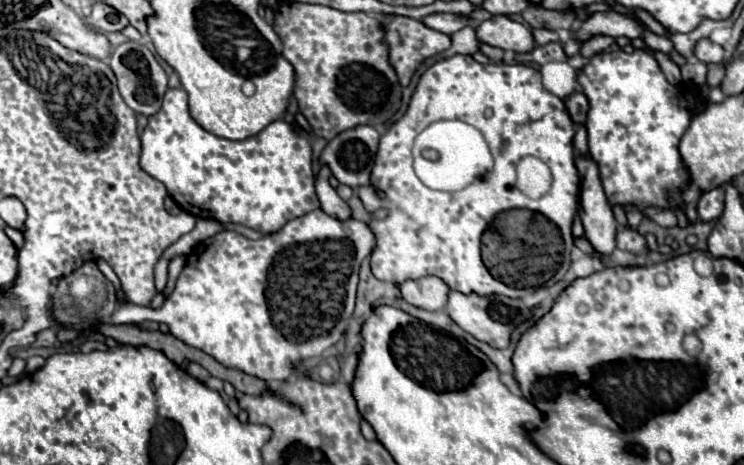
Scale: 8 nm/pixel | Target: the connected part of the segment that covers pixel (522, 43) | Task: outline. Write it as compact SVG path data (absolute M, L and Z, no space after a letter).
M492 16L476 28L480 42L514 52L528 52L534 48L534 36L530 28L510 20L508 16Z

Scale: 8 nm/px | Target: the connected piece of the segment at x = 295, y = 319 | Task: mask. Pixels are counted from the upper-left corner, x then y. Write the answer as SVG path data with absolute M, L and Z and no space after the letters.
M320 208L308 212L308 214L300 216L300 218L290 220L278 232L266 234L260 240L248 240L248 238L244 238L244 236L240 236L236 232L222 230L216 236L200 242L188 254L186 268L180 272L180 276L176 280L176 286L166 296L166 302L162 304L162 308L152 310L148 306L138 306L138 304L130 304L128 302L128 304L116 308L116 312L110 316L108 324L130 324L130 326L136 326L136 324L142 324L146 320L164 322L164 324L168 324L172 336L180 338L182 342L188 342L188 346L194 346L198 350L204 350L206 354L212 354L212 358L216 358L218 362L224 362L224 366L236 366L236 370L244 370L246 374L252 374L254 378L264 378L264 382L282 382L282 380L288 380L294 374L292 366L296 366L296 362L302 362L304 358L320 358L330 346L334 346L342 338L346 322L348 322L348 318L354 312L354 298L356 298L356 286L358 286L358 268L362 264L362 260L370 254L372 248L374 248L374 234L372 234L372 230L368 228L366 222L358 222L354 218L338 220L338 218L332 218L332 216L324 214Z

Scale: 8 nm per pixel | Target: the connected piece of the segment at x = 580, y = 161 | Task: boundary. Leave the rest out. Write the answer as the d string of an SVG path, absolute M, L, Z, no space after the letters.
M578 156L576 168L582 178L580 188L580 208L578 216L584 224L586 238L592 242L594 250L610 256L616 248L616 218L608 198L604 198L604 188L600 186L598 166L590 156Z

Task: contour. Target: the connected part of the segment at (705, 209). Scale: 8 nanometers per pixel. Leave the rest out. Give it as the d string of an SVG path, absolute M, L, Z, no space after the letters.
M716 188L712 192L702 194L698 202L698 216L700 220L714 220L714 218L720 218L722 208L724 208L724 190Z

